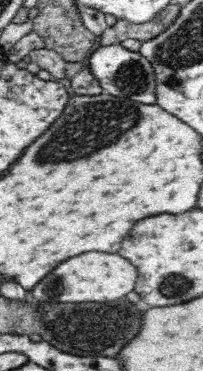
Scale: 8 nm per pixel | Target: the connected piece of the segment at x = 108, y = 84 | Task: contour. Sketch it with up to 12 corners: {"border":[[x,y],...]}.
{"border":[[99,46],[92,74],[110,95],[157,103],[156,73],[140,52]]}

